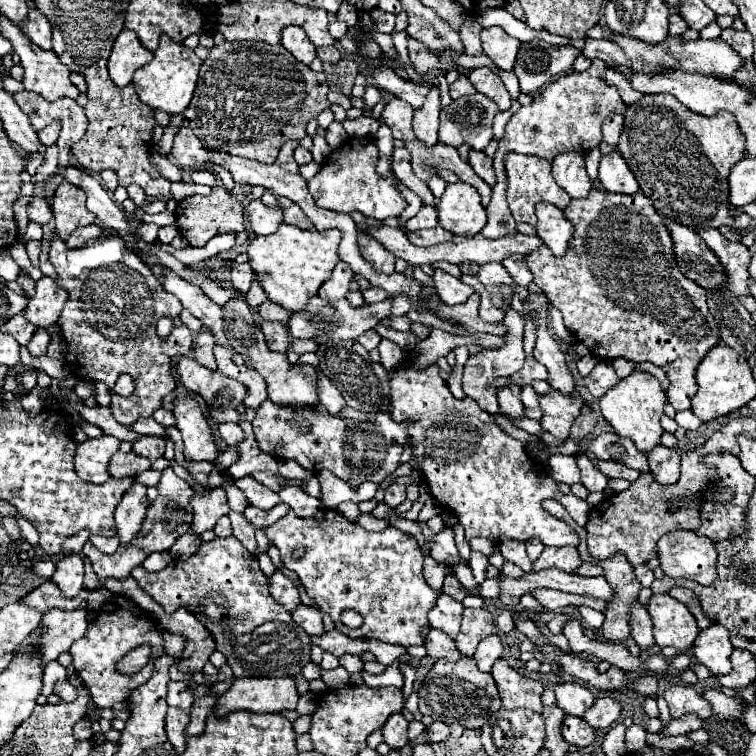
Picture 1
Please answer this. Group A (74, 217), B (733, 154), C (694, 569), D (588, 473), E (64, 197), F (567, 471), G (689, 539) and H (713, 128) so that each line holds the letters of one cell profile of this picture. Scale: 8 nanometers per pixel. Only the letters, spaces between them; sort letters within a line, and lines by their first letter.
A E
B H
C G
D
F

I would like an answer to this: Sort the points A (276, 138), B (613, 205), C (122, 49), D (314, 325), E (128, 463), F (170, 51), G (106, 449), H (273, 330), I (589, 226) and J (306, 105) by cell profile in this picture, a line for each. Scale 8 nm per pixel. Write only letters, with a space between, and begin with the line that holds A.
A J
B I
C
D
E
F
G
H

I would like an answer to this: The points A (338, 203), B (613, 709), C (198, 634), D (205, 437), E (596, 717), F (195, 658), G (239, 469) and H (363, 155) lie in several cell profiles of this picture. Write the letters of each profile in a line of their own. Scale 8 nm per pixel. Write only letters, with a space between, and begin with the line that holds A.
A H
B E
C F
D
G

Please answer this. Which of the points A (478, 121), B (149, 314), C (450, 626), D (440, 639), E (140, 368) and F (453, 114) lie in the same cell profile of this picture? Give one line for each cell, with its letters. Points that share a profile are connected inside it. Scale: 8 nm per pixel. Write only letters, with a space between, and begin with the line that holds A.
A F
B E
C
D

